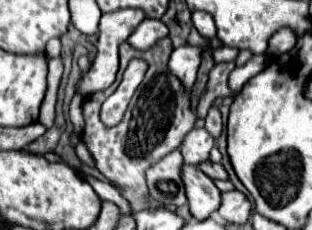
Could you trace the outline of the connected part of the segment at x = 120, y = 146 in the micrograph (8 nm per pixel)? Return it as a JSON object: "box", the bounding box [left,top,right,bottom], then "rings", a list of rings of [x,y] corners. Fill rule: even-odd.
{"box":[83,38,195,212],"rings":[[[169,38],[159,40],[153,48],[139,52],[135,48],[131,48],[127,42],[123,42],[119,46],[119,58],[121,58],[121,66],[117,72],[117,80],[103,92],[95,92],[89,94],[83,100],[83,116],[85,116],[85,128],[83,128],[83,142],[95,162],[95,168],[119,190],[119,194],[129,202],[131,212],[139,212],[147,208],[147,184],[145,184],[145,170],[153,164],[157,164],[163,156],[167,156],[169,152],[177,150],[183,142],[183,136],[193,128],[195,124],[195,112],[191,112],[189,108],[189,92],[185,90],[185,86],[179,82],[179,78],[175,78],[169,68],[167,68],[167,60],[171,54],[173,46]],[[133,58],[141,58],[149,64],[145,78],[141,82],[141,86],[135,90],[127,112],[123,116],[123,120],[109,128],[99,120],[99,108],[105,102],[107,96],[111,96],[121,80],[123,70],[127,68],[129,60]]]}

